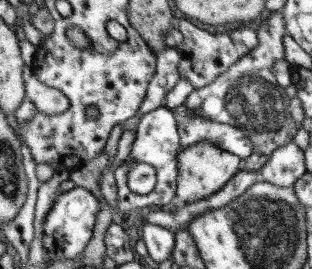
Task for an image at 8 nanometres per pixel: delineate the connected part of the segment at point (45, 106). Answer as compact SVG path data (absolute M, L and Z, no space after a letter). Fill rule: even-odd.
M31 65L23 66L22 82L26 98L34 104L37 111L49 117L65 112L69 100L59 90L48 88L39 83L34 76Z

